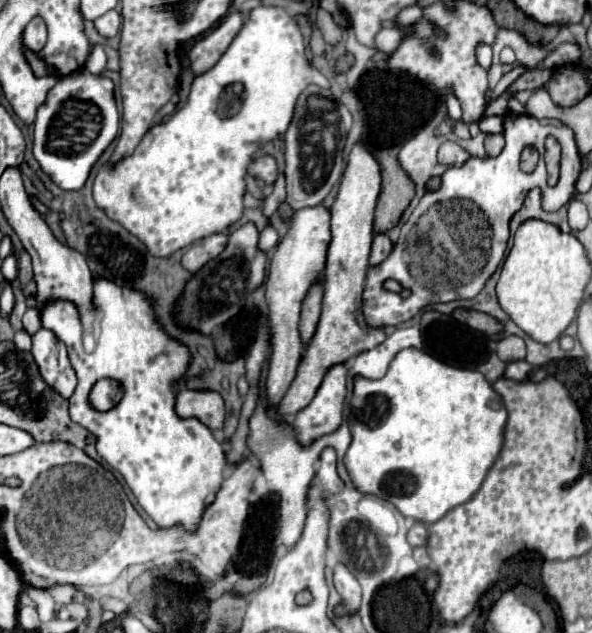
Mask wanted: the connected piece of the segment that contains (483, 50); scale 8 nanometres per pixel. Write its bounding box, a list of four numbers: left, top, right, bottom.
[477,43,492,70]

